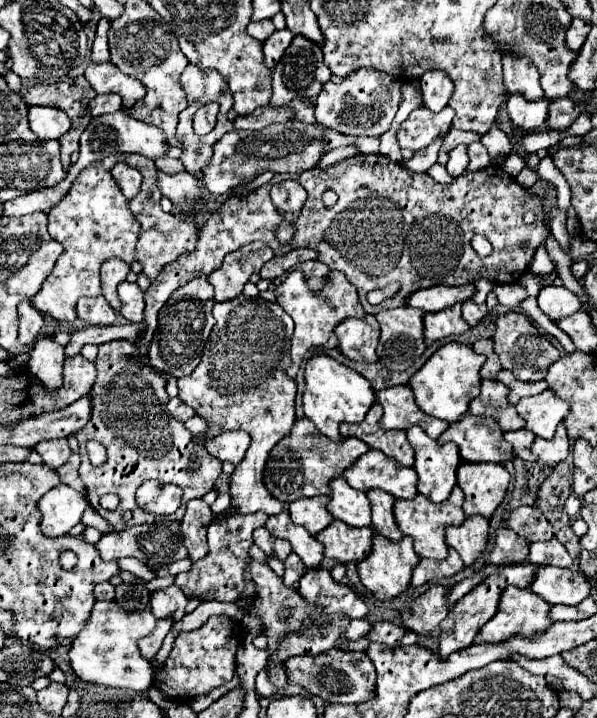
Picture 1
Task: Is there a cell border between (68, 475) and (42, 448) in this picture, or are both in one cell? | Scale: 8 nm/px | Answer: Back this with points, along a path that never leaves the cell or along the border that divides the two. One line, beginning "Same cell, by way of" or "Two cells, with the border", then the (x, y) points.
Two cells, with the border (55, 470), (57, 469), (57, 467), (61, 467), (61, 465), (67, 463), (72, 452)

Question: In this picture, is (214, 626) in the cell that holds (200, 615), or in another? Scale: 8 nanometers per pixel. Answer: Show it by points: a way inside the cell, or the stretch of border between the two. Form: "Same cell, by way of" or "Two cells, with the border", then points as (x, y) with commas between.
Two cells, with the border (161, 662), (167, 660), (175, 639), (181, 633), (198, 629), (209, 617), (228, 614), (232, 618), (240, 620)

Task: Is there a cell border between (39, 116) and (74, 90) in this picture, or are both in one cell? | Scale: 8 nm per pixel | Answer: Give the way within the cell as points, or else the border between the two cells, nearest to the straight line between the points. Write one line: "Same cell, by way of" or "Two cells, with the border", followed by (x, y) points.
Two cells, with the border (29, 106), (58, 107), (61, 111), (67, 113), (72, 123), (71, 128), (70, 131), (67, 131), (67, 134), (64, 134), (58, 140)

